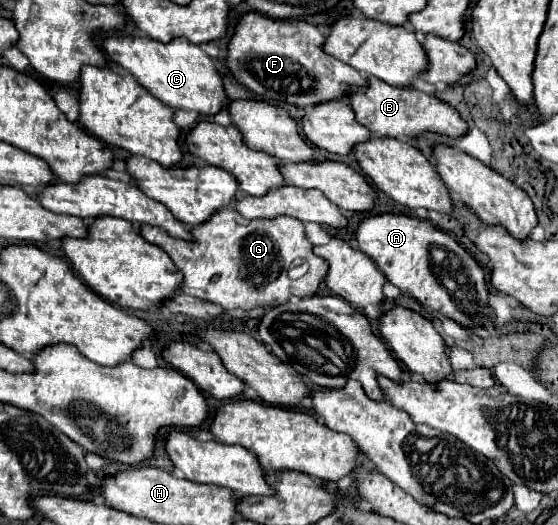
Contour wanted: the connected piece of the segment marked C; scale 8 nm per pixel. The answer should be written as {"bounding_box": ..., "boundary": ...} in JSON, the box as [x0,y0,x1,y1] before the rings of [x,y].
{"bounding_box":[100,33,228,115],"boundary":[[[114,33],[104,35],[100,43],[104,53],[116,65],[126,69],[144,89],[148,89],[164,105],[214,115],[228,103],[214,61],[198,45],[186,41],[184,37],[176,37],[168,43],[162,43],[150,37],[122,37]]]}

